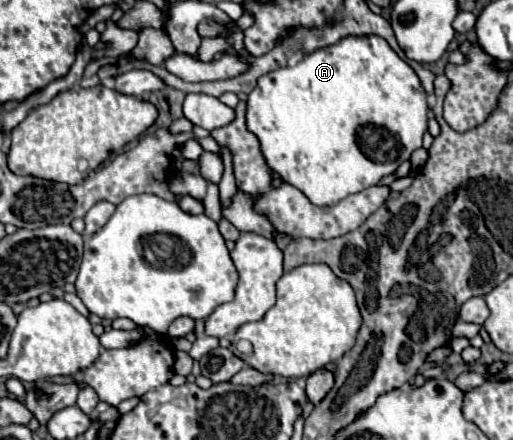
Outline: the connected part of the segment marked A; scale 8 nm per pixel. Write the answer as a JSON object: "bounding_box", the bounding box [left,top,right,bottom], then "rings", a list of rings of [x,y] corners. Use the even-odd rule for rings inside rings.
{"bounding_box":[246,36,428,206],"rings":[[[346,36],[340,42],[326,46],[326,48],[318,48],[312,54],[304,56],[300,62],[296,64],[288,64],[284,68],[276,68],[264,76],[258,78],[256,88],[252,90],[250,98],[248,98],[248,110],[246,110],[246,126],[248,130],[258,138],[260,142],[260,150],[262,156],[266,160],[266,164],[278,172],[282,176],[284,182],[296,186],[300,192],[304,192],[304,196],[316,204],[316,206],[330,206],[340,202],[342,198],[362,192],[374,184],[378,184],[384,176],[394,174],[396,168],[404,162],[410,160],[412,152],[422,148],[422,136],[428,132],[428,102],[426,102],[426,92],[422,88],[420,78],[416,76],[416,72],[388,46],[388,42],[380,36]]]}

